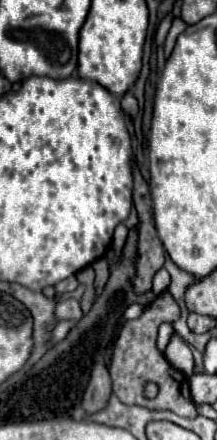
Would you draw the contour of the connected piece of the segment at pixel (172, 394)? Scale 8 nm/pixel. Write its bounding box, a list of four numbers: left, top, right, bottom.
[111,292,195,410]

